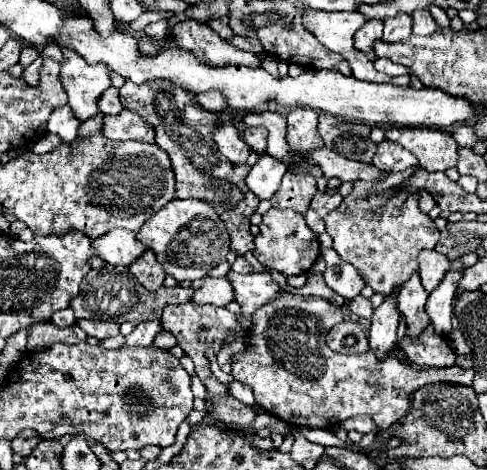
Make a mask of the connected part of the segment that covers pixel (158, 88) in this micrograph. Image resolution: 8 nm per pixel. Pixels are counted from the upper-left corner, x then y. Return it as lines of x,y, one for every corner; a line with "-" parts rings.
126,79
126,83
120,89
120,101
126,109
136,111
144,121
154,125
156,145
168,153
176,173
176,197
196,197
206,201
226,223
232,241
230,247
238,251
238,255
252,251
254,237
250,233
250,215
256,211
260,199
252,195
244,183
248,175
248,165
228,163
228,159
220,155
212,139
212,133
220,123
220,113
202,109
196,101
196,95
170,83
168,79
148,81
142,85
136,85

